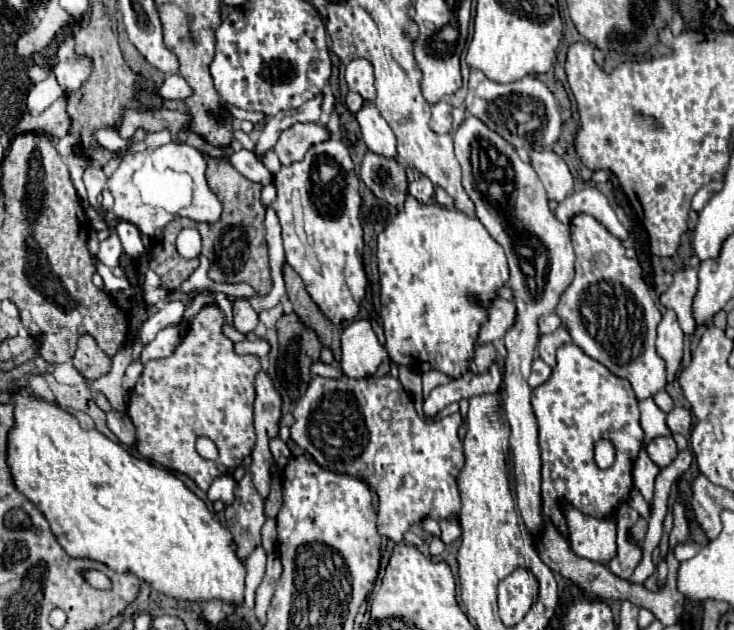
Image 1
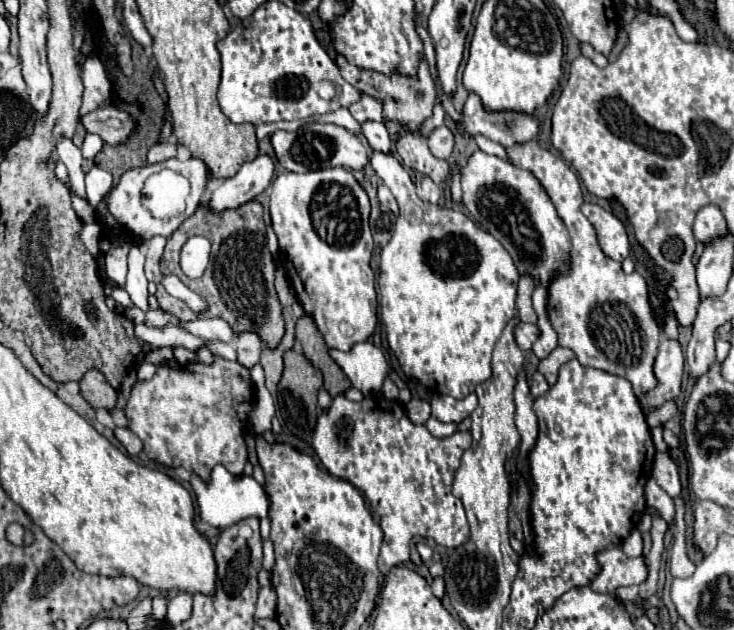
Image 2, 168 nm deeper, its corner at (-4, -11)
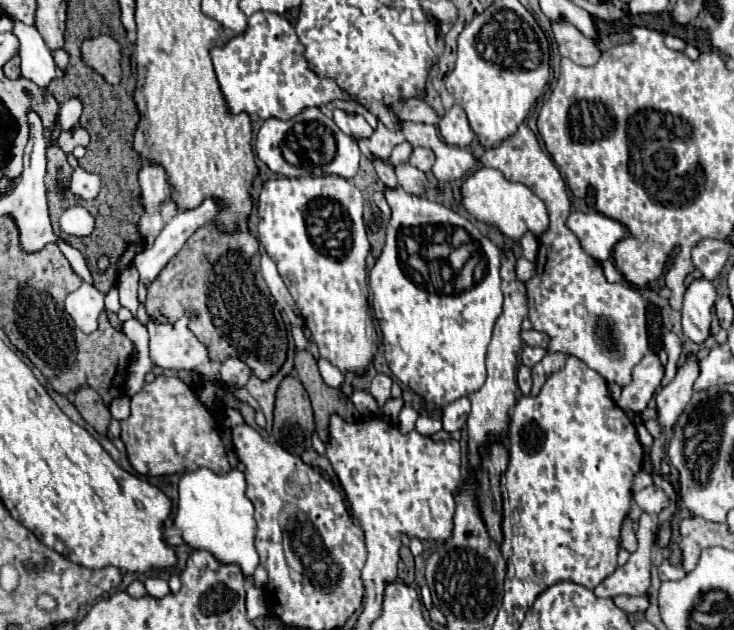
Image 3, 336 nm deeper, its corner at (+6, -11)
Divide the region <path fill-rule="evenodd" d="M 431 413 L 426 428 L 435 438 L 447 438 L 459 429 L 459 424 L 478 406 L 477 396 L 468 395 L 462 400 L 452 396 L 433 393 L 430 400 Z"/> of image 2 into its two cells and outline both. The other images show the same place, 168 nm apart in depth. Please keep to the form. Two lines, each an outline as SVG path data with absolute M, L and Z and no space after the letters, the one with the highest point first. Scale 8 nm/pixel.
M433 393L430 400L431 417L436 417L440 422L456 423L471 417L472 412L478 406L477 396L468 395L462 400L456 400L452 396Z
M429 417L426 421L426 428L435 438L447 438L457 432L459 426L456 423L440 422L436 417Z

